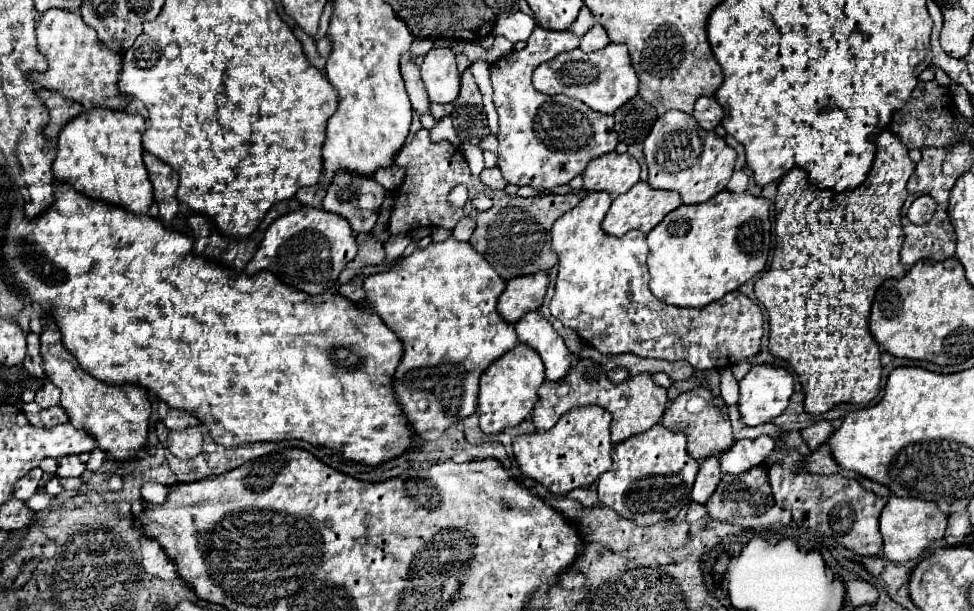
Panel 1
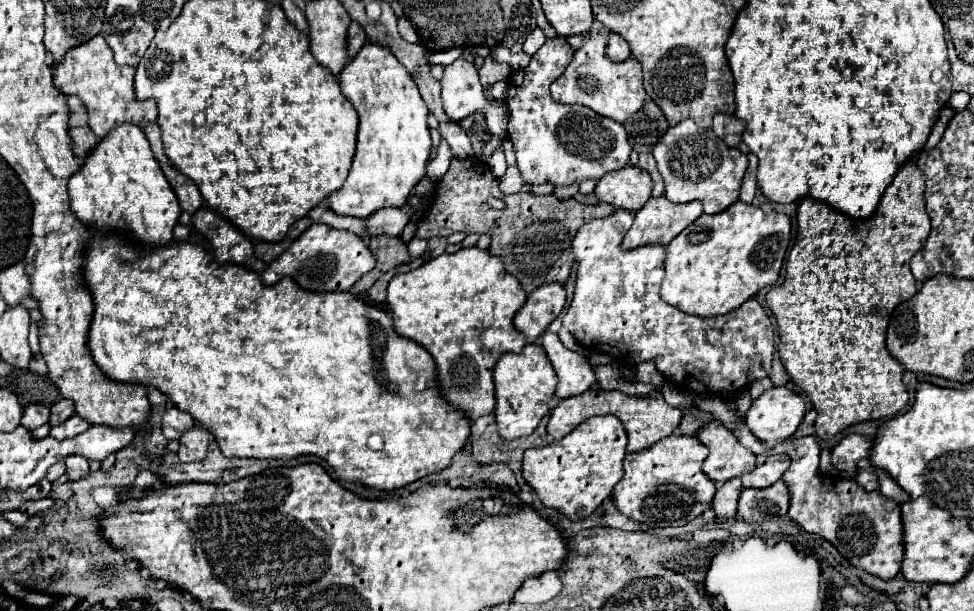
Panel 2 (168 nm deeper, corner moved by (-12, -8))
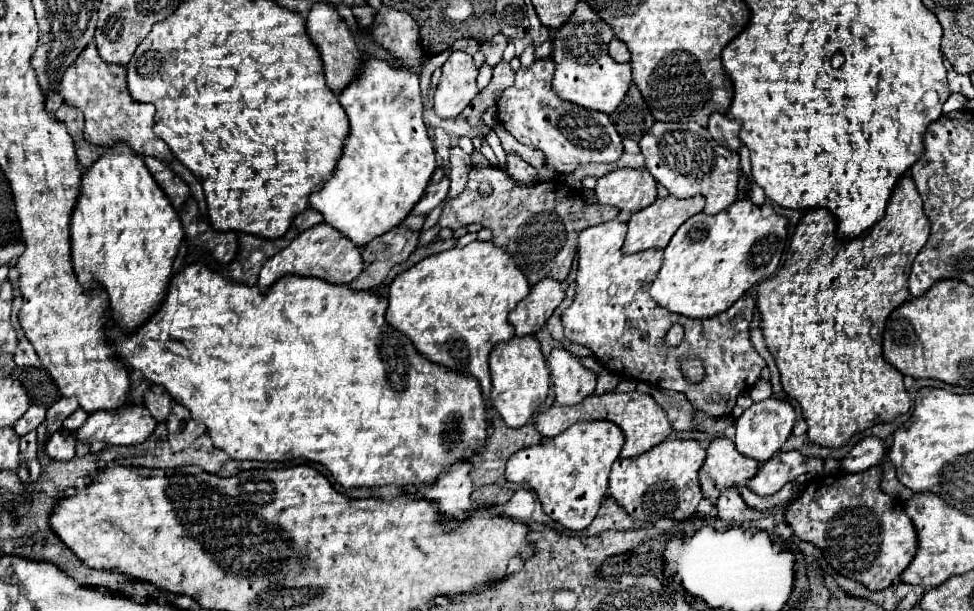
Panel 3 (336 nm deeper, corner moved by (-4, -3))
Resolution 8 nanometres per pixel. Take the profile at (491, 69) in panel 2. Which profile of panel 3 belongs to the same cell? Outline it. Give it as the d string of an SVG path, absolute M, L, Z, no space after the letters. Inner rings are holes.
M497 34L491 40L487 40L485 44L481 44L481 52L485 54L485 62L489 66L495 66L495 64L499 64L503 60L503 50L505 50L507 42L509 40L503 34Z

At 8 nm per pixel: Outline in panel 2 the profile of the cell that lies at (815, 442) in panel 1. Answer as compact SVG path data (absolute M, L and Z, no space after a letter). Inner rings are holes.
M851 433L833 447L833 451L831 451L833 465L839 471L855 471L857 469L855 461L869 457L869 447L871 447L871 439Z

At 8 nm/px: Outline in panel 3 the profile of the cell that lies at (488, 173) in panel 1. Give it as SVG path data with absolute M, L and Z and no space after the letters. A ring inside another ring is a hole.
M509 154L507 156L507 166L509 166L509 170L507 170L507 174L511 176L511 178L515 178L515 180L519 180L519 182L523 182L523 184L531 184L531 182L537 182L537 170L531 166L531 164L527 164L519 154Z

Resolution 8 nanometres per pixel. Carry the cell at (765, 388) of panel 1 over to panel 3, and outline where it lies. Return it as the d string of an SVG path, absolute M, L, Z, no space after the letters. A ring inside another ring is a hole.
M767 398L763 402L753 404L743 412L743 416L735 422L737 434L735 434L735 446L743 456L749 456L757 462L767 462L775 452L781 450L785 440L791 436L795 424L795 410L791 404L777 400L777 398Z

